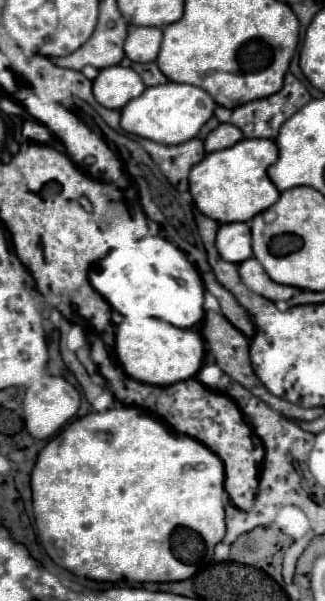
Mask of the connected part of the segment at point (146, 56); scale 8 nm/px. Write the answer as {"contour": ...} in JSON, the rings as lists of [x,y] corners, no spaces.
{"contour":[[[133,27],[125,41],[125,55],[137,63],[155,61],[161,47],[161,35],[157,27]]]}

